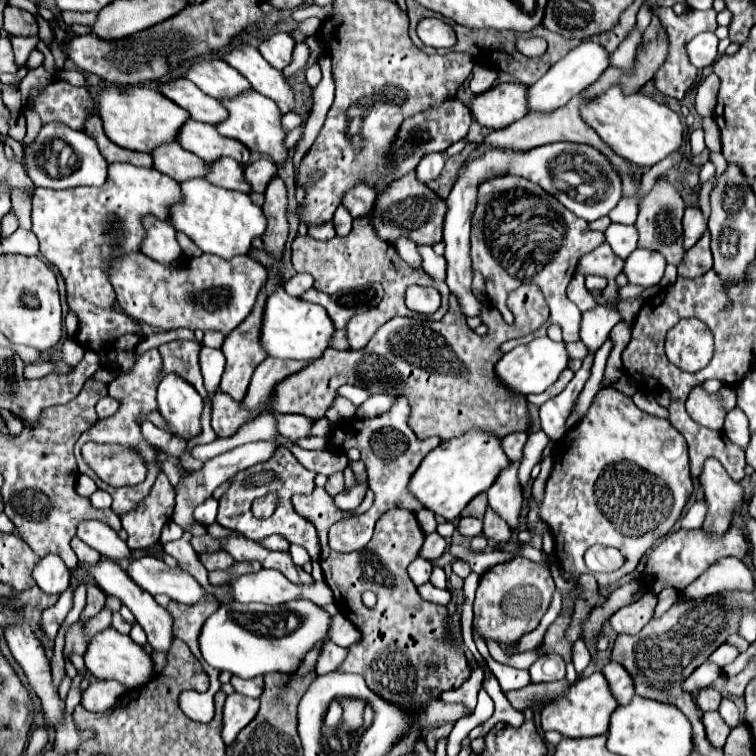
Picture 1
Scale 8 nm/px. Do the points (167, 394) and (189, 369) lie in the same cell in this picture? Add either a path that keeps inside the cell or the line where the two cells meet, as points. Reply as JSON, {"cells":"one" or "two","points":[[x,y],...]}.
{"cells":"two","points":[[163,376],[166,376],[168,373],[177,373],[179,376],[182,376],[186,381],[189,381],[203,398]]}

